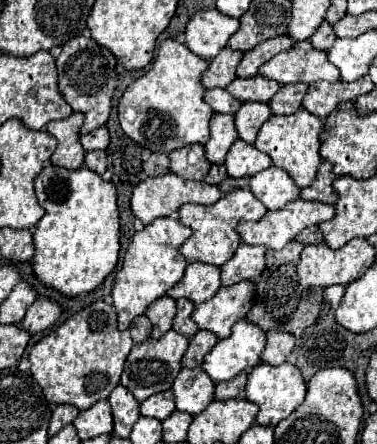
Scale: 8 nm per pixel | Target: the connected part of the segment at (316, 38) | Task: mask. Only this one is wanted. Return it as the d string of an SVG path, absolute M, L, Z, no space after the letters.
M322 23L318 27L318 31L314 31L314 35L308 41L314 45L314 49L328 51L334 45L334 41L336 41L336 35L332 31L332 25L330 23Z

